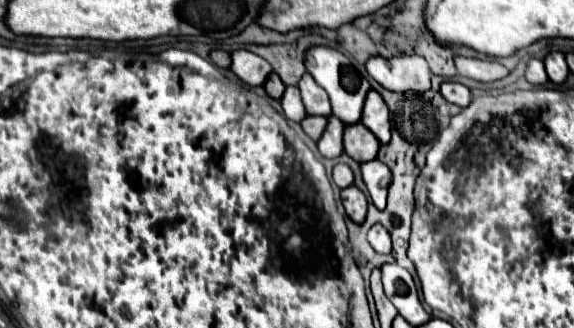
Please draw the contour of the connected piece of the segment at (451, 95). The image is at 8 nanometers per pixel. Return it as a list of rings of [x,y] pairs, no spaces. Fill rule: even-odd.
[[[444,82],[440,92],[448,102],[458,104],[460,108],[466,108],[470,104],[470,100],[472,100],[470,90],[464,84],[458,84],[458,82]]]

